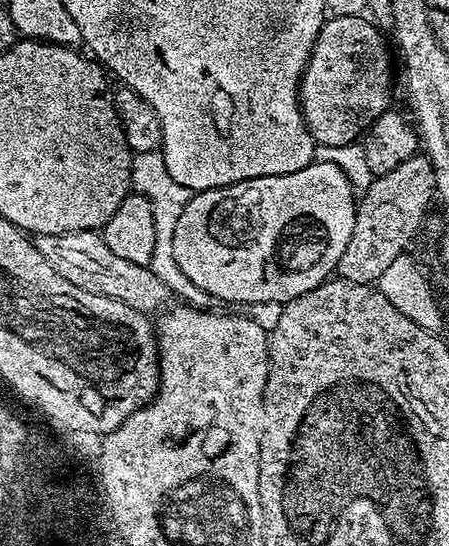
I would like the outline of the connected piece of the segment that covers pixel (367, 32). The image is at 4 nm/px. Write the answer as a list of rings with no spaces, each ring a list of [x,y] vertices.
[[[364,16],[329,17],[320,29],[299,92],[300,110],[317,146],[356,142],[382,112],[389,110],[392,58],[380,33],[381,27]]]

